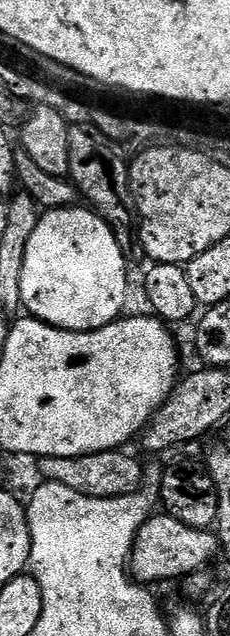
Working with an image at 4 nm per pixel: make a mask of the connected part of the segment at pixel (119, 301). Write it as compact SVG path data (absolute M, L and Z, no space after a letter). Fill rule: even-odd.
M73 205L47 210L39 218L28 241L28 253L24 253L24 277L20 277L23 308L41 323L65 331L100 329L119 318L126 303L126 255L122 252L123 244L101 215L82 207Z

